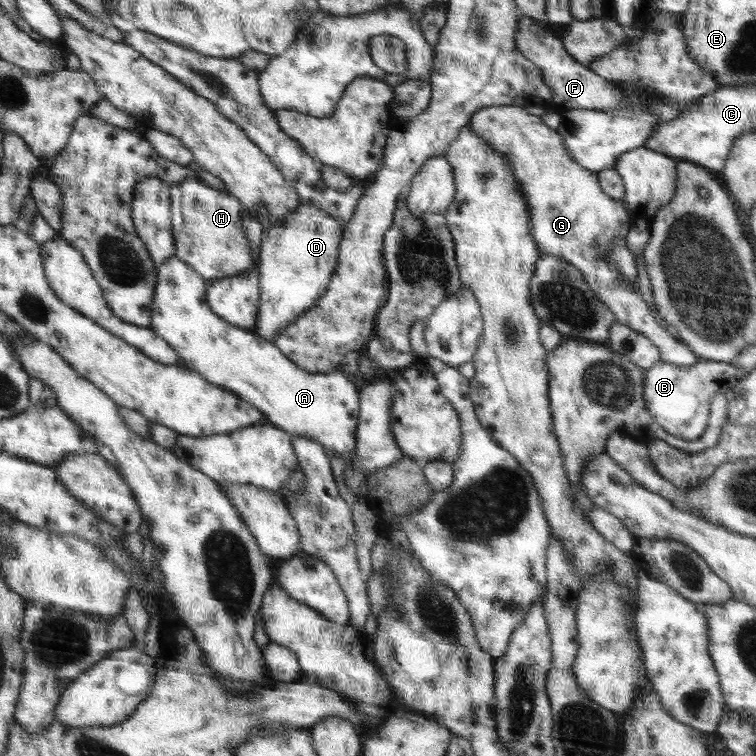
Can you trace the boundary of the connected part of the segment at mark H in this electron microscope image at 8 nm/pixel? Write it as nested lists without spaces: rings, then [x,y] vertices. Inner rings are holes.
[[[198,178],[170,184],[171,234],[175,258],[186,262],[205,279],[233,277],[253,268],[254,256],[246,241],[242,203],[227,190],[216,190]]]

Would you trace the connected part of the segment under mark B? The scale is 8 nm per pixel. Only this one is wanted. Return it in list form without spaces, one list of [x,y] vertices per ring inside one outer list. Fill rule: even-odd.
[[[702,360],[698,365],[685,368],[658,362],[644,373],[644,402],[650,416],[668,434],[686,441],[700,438],[706,430],[709,416],[709,404],[714,393],[726,390],[746,378],[746,374],[732,368],[728,363]]]

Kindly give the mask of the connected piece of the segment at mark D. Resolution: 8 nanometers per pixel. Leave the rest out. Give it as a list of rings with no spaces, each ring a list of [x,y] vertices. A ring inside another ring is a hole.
[[[300,203],[284,217],[281,226],[263,227],[259,251],[261,302],[258,320],[252,328],[256,335],[274,342],[276,331],[300,317],[326,293],[328,282],[337,268],[343,226],[326,211]]]

